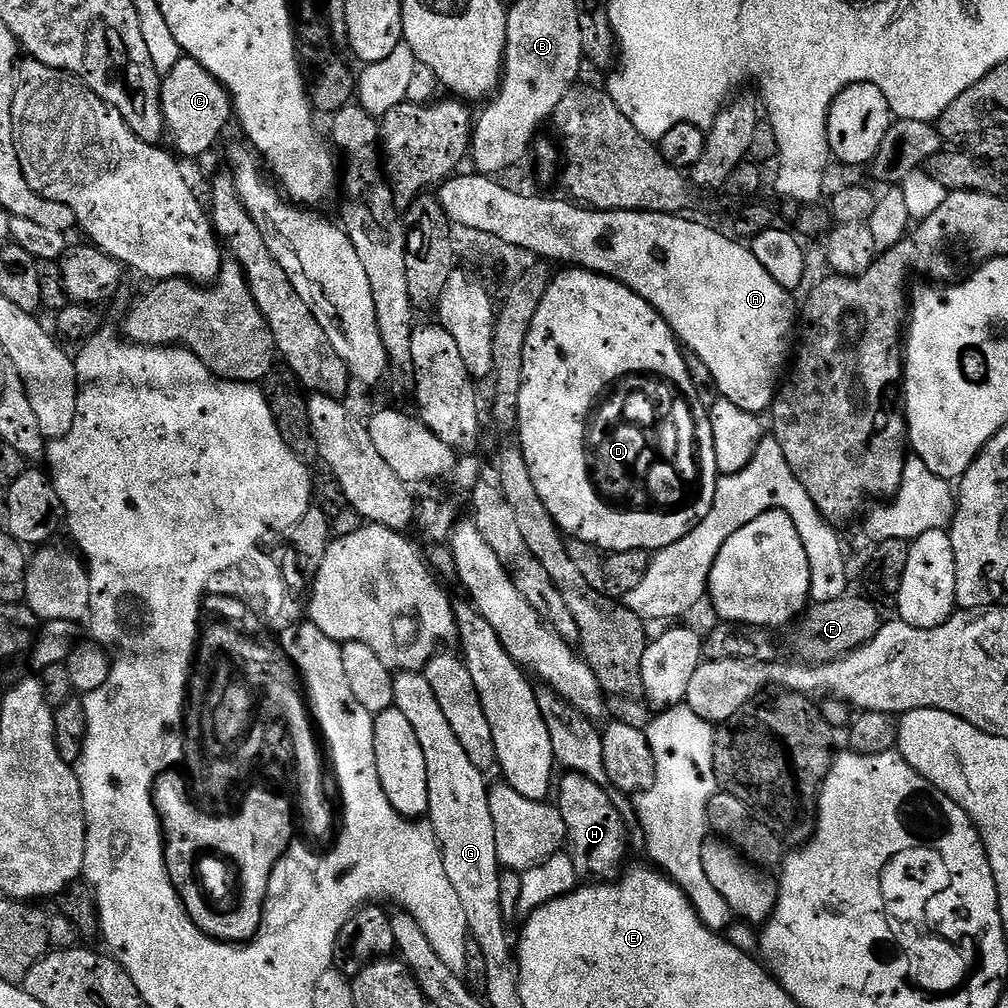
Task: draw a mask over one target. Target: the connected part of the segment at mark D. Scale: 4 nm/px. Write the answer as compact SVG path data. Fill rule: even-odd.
M564 270L564 273L557 275L552 284L546 290L546 298L538 306L538 314L534 314L534 322L530 326L530 334L526 338L526 350L524 351L524 361L522 362L522 394L518 394L518 433L520 432L520 441L518 447L524 453L526 466L530 466L530 478L534 478L534 486L538 489L538 498L550 510L554 522L560 528L560 531L567 534L573 540L581 540L587 544L593 544L605 552L625 552L626 550L643 550L645 553L652 554L662 548L668 548L671 544L676 544L684 537L694 524L700 524L702 518L710 510L714 502L716 493L716 481L718 473L716 471L716 462L714 459L714 436L711 413L709 409L702 406L698 400L697 391L694 386L688 382L688 371L686 362L682 359L682 348L678 343L671 326L665 322L656 311L654 311L641 296L634 294L634 290L627 288L625 284L619 284L617 280L611 280L608 276L600 276L597 272L586 272L583 270ZM588 488L592 488L592 493L596 496L596 502L588 506Z

